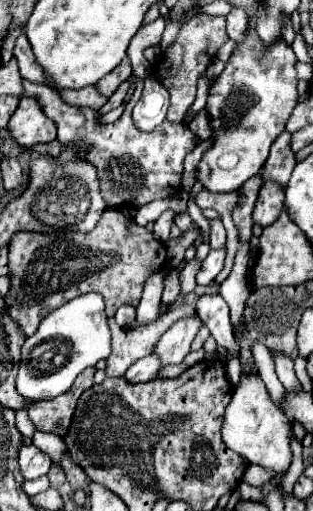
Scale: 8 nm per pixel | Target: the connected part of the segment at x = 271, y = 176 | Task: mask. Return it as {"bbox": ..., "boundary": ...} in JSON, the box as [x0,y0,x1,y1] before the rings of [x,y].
{"bbox":[260,131,296,189],"boundary":[[[284,131],[274,141],[274,145],[270,149],[270,157],[260,171],[260,177],[262,177],[262,181],[278,183],[284,189],[288,185],[294,165],[296,165],[296,161],[294,161],[294,151],[290,149],[290,133]]]}

